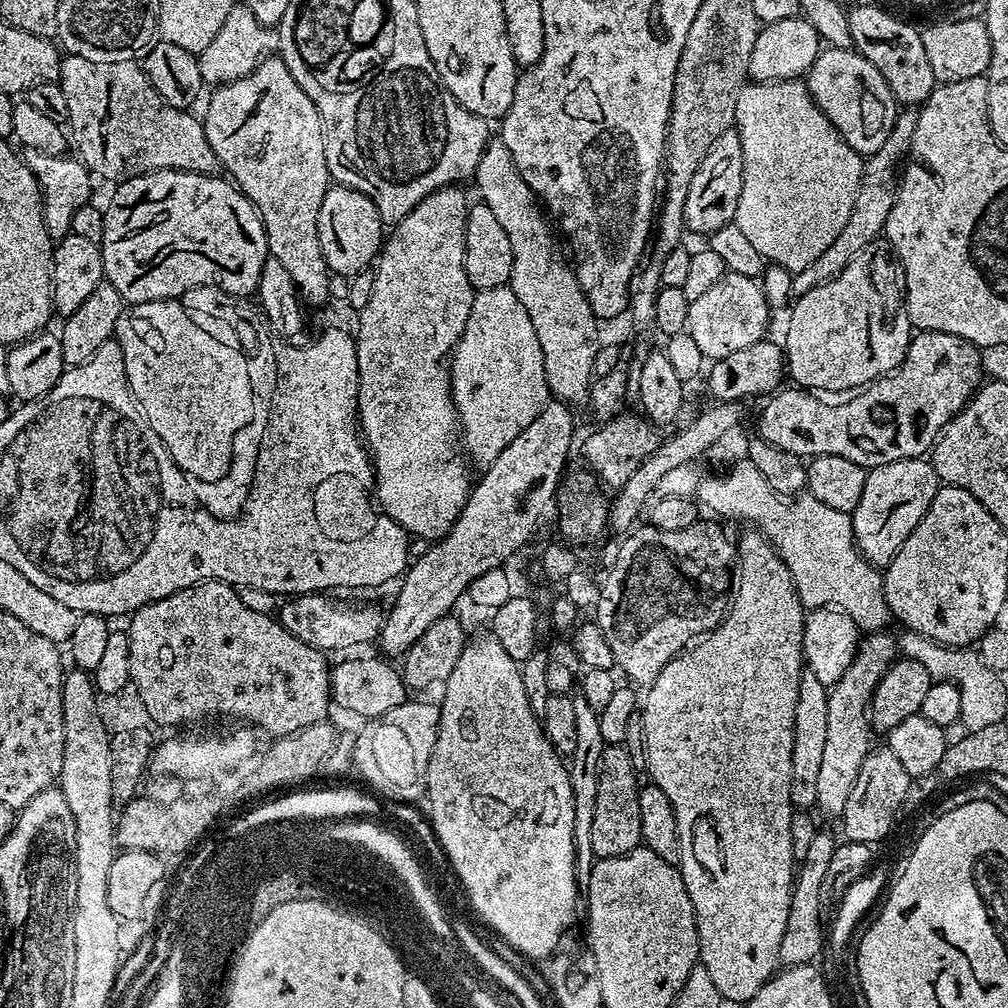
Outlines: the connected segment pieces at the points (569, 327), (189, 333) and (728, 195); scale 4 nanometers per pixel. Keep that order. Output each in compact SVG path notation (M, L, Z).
M489 139L476 167L475 184L480 191L479 199L494 210L502 230L510 237L514 254L510 287L518 294L518 302L526 306L530 322L534 322L534 334L538 334L538 346L542 346L549 393L569 406L577 406L583 400L585 403L594 379L594 358L602 343L601 325L590 310L590 302L586 302L579 275L575 271L572 273L556 245L557 233L549 217L542 211L530 186L526 186L522 174L518 174L518 166L514 166L514 158L503 140Z
M155 300L125 307L116 323L114 339L122 346L122 358L126 358L126 378L128 389L132 392L132 399L144 413L150 430L154 430L154 434L158 434L161 442L168 447L168 456L171 460L180 460L180 464L184 464L188 472L196 472L196 476L204 476L204 480L212 480L212 476L220 476L220 472L224 472L224 460L228 460L228 440L233 440L235 432L240 429L240 424L244 424L245 418L248 417L248 376L244 376L246 356L243 351L225 346L224 343L210 338L210 334L206 334L206 330L202 330L198 322L191 320L187 309L176 300Z
M733 130L722 134L722 138L718 138L718 142L710 146L710 154L702 158L702 166L698 166L694 179L690 182L690 194L686 194L684 215L684 226L689 233L711 234L735 221L738 198L742 198L743 173L740 133Z

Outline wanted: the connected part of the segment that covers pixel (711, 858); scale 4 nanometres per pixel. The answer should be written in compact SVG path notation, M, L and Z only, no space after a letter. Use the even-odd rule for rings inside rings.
M748 530L744 537L738 540L738 583L730 600L728 615L724 621L708 633L707 636L695 641L687 650L675 656L658 674L658 678L647 689L648 697L642 700L642 716L644 712L644 760L648 763L651 783L657 784L670 798L670 806L674 806L674 814L678 822L678 838L680 839L680 859L678 867L686 882L686 890L690 894L690 902L696 915L698 930L698 960L703 968L710 973L714 986L718 986L721 1001L733 1000L740 1006L747 1005L749 1000L762 990L767 980L772 979L780 964L780 947L782 934L786 934L786 918L790 914L792 901L792 886L794 883L794 861L790 846L790 822L793 807L790 802L790 782L792 781L792 751L794 750L794 710L798 706L798 688L800 676L806 670L804 663L804 618L806 609L801 604L796 587L792 581L786 562L772 548L772 543L755 530Z

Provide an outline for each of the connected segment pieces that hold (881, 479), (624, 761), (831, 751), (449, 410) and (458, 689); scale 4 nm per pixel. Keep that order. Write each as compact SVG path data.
M928 458L886 462L868 472L866 486L862 486L862 498L858 498L858 506L850 515L856 546L860 553L868 559L869 564L886 566L891 562L894 554L898 554L902 542L906 542L906 538L910 538L914 526L918 526L918 522L922 522L926 510L930 510L930 506L934 502L934 494L938 494L941 486L940 475L936 473L931 459Z
M608 746L602 754L598 803L594 806L594 830L590 830L592 855L596 858L621 856L642 844L638 818L638 794L641 785L636 784L636 768L626 749L624 746Z
M887 631L865 635L858 645L854 662L846 669L846 674L828 693L830 714L826 725L826 743L822 753L822 763L818 773L818 798L816 808L828 816L843 817L846 798L854 790L854 781L858 779L858 770L873 747L874 729L870 723L872 695L878 682L888 672L888 667L898 659L898 640Z
M459 187L439 188L434 194L430 194L406 218L398 221L387 233L380 249L380 255L374 264L374 290L370 290L370 302L366 302L364 308L359 309L360 321L354 327L356 338L356 353L358 354L358 428L362 433L363 443L370 457L370 463L374 473L374 500L379 511L383 512L394 522L398 522L408 533L409 537L421 536L424 542L435 542L445 536L452 528L452 523L460 516L464 509L464 503L468 501L470 480L468 484L468 464L465 453L462 451L462 429L460 417L456 415L456 403L452 401L452 378L450 375L449 357L453 348L460 340L461 334L466 330L466 318L470 318L470 306L474 302L476 292L472 287L470 278L466 278L466 266L464 265L464 247L466 246L466 218L470 200L467 200L458 190Z
M491 627L471 631L470 639L465 643L462 655L454 670L450 670L447 680L443 681L444 700L439 701L440 724L436 727L436 741L434 742L434 754L430 754L430 766L428 767L428 782L426 785L426 816L433 830L436 832L436 844L438 848L448 855L472 908L513 948L532 960L547 961L557 951L560 944L560 935L564 927L572 920L576 912L576 851L574 850L574 794L570 790L570 778L568 777L568 764L563 760L561 753L548 741L547 731L541 721L530 708L528 696L524 689L524 682L520 672L521 665L513 660L510 654L499 645L499 639L495 637Z

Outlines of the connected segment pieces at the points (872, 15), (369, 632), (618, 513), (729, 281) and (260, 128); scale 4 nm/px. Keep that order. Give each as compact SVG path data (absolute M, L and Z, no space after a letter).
M860 4L847 13L852 47L861 52L886 78L892 96L900 106L923 106L938 83L934 70L930 70L930 58L926 58L926 46L922 46L921 29L875 8L872 4Z
M309 594L294 596L283 601L278 611L278 619L282 627L290 630L294 638L306 642L306 646L314 646L319 652L331 654L339 648L356 648L359 644L368 644L380 635L382 612L372 604L339 604L331 600L328 594Z
M723 401L719 404L711 405L712 408L704 411L698 415L684 430L678 434L670 437L668 440L664 439L657 445L655 451L648 455L644 460L639 461L633 468L635 468L632 474L627 478L623 479L621 483L620 492L611 499L609 505L609 527L614 533L620 532L619 534L627 533L633 529L633 524L639 514L643 513L643 510L647 507L647 504L653 499L656 488L661 484L662 477L672 473L674 470L690 463L692 460L700 457L706 453L712 446L716 445L722 438L726 437L738 424L742 418L743 405L739 401Z
M725 271L724 277L709 292L689 303L686 331L694 338L701 354L709 361L715 362L765 339L768 313L770 307L761 285L756 280Z
M276 54L269 60L261 59L249 76L227 81L213 92L216 93L208 100L202 123L206 142L210 142L219 167L225 168L223 171L260 212L268 239L268 255L286 266L301 301L305 305L328 304L330 273L318 242L318 210L322 210L322 198L330 186L324 153L324 119Z

